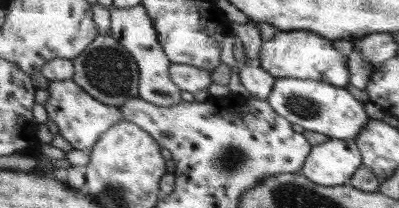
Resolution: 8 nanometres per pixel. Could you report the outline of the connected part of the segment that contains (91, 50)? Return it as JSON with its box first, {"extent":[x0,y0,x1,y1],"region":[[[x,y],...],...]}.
{"extent":[72,35,139,105],"region":[[[97,35],[91,45],[88,45],[77,57],[72,59],[74,65],[73,82],[81,86],[91,97],[107,105],[124,105],[129,99],[139,96],[139,67],[133,59],[133,55],[111,35]]]}

